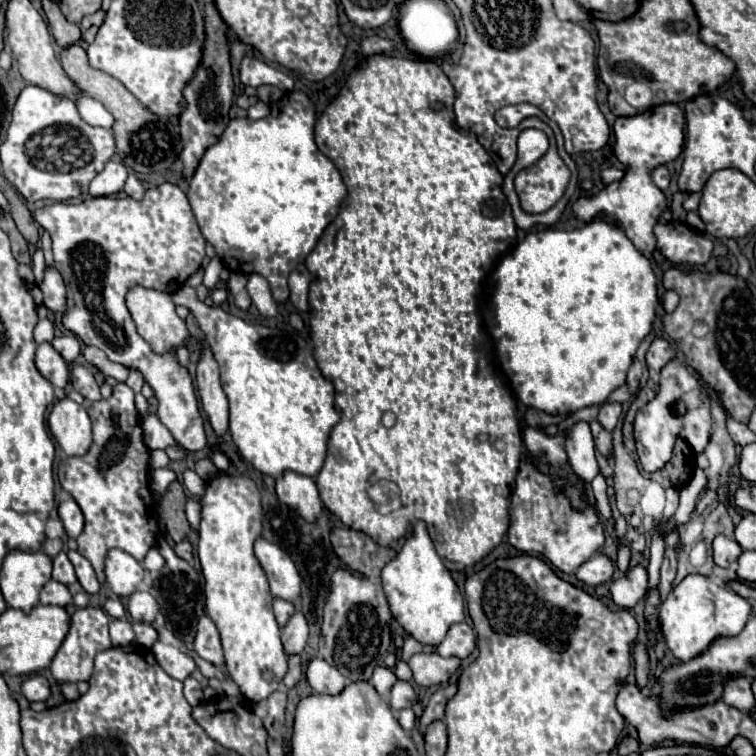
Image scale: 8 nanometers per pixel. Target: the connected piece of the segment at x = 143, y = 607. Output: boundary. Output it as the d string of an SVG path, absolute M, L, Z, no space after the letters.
M141 589L141 591L135 591L133 595L129 595L127 611L135 621L151 623L157 613L157 601L153 599L153 595L149 591Z

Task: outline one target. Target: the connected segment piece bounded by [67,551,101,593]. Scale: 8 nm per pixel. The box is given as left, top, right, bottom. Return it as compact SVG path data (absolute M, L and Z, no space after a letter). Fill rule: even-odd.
M67 551L67 555L69 555L69 561L71 561L73 567L75 567L75 573L77 573L77 579L79 579L79 583L81 583L81 587L83 587L87 593L97 593L101 585L99 585L99 581L97 581L97 575L95 575L91 563L89 563L81 553L77 553L77 551Z

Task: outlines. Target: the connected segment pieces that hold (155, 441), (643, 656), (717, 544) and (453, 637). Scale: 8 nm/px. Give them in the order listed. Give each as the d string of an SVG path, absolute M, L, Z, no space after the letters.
M149 411L143 417L141 427L143 427L143 439L145 439L145 443L151 451L153 449L167 449L167 447L177 445L177 441L171 437L171 431L159 421L159 417L155 413Z
M639 643L635 647L635 677L637 677L637 685L643 687L647 683L647 675L649 675L649 657L647 657L647 647L643 643Z
M717 535L713 539L713 561L719 567L729 567L731 563L737 561L737 557L741 555L741 547L737 541L725 537L725 535Z
M467 623L451 625L447 637L437 645L441 657L459 657L465 659L475 649L475 631Z

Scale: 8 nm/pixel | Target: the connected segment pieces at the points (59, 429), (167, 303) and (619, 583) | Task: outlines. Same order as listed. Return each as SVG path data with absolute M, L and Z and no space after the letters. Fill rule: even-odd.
M69 397L55 403L49 415L49 431L67 457L81 457L91 445L91 421L87 411Z
M135 287L133 291L127 293L127 307L129 307L131 315L133 315L135 325L137 325L137 333L151 345L153 353L163 355L163 353L175 351L181 345L189 343L189 339L191 339L189 329L185 325L185 321L177 317L175 305L171 301L171 295L161 293L161 291L153 291L153 289Z
M643 565L631 567L623 579L613 581L611 597L619 607L631 609L647 593L647 571Z

